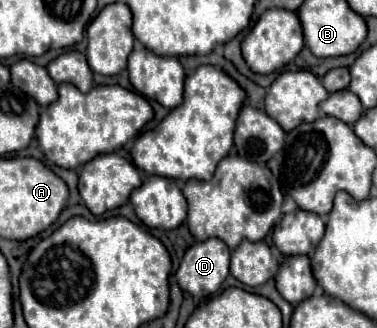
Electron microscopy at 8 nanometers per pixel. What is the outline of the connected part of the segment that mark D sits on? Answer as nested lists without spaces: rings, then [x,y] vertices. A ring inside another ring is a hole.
[[[206,239],[206,241],[200,241],[200,243],[194,243],[192,247],[186,249],[184,257],[182,257],[182,263],[176,271],[176,281],[180,285],[182,291],[188,291],[192,297],[210,297],[214,295],[222,281],[228,277],[228,261],[230,261],[230,249],[226,247],[224,241],[220,239]]]

